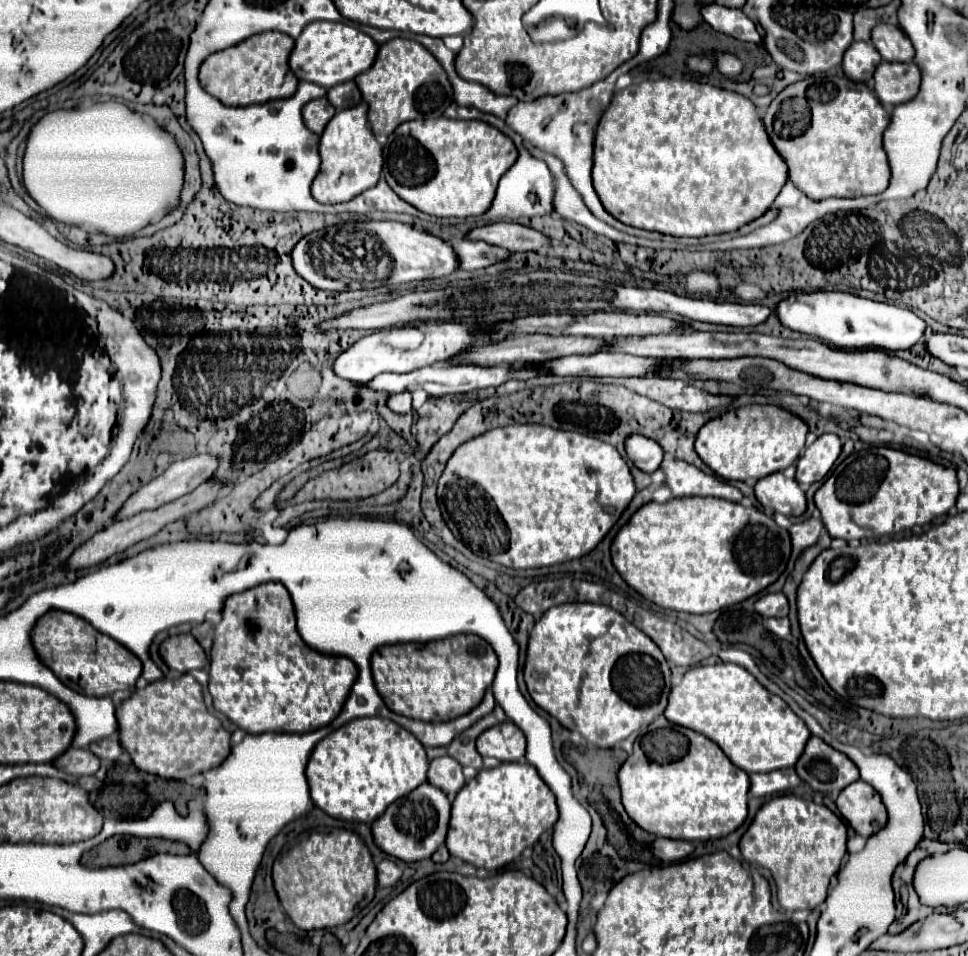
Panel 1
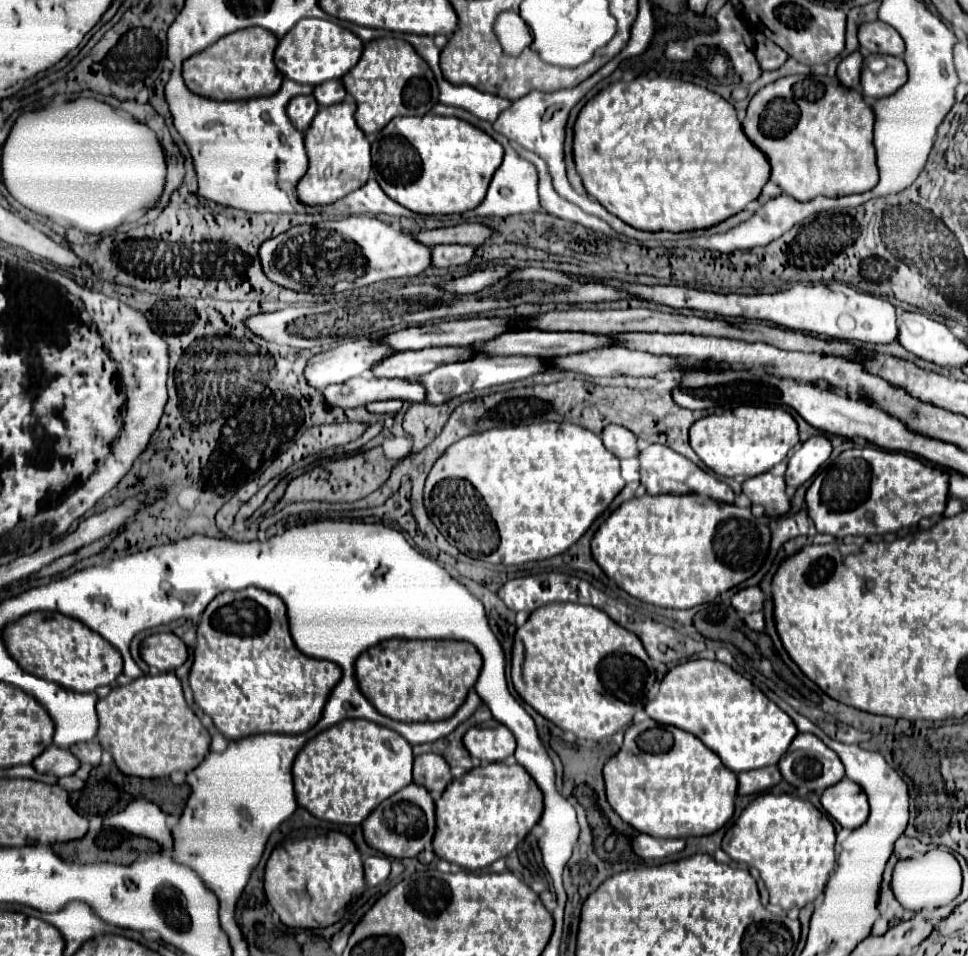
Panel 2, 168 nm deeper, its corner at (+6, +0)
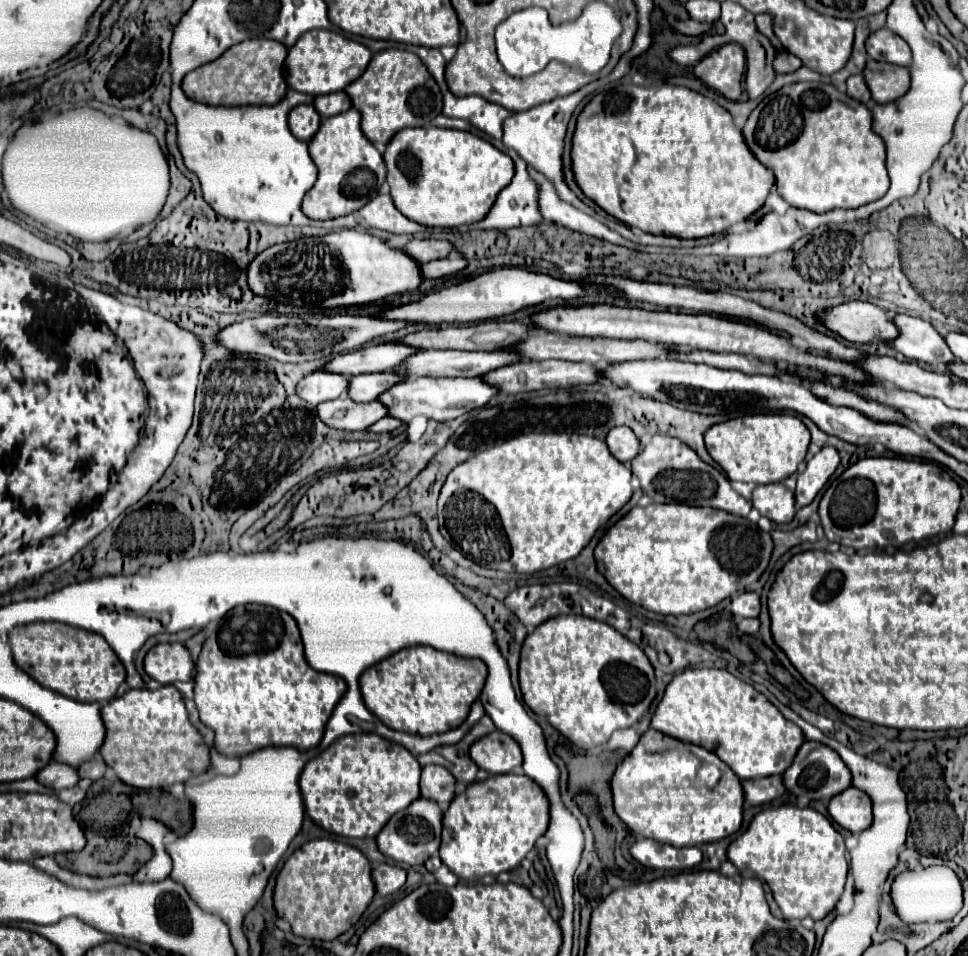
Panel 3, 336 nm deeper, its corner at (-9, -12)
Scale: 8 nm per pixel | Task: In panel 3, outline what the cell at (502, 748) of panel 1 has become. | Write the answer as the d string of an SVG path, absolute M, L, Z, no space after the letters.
M500 730L476 740L470 748L470 756L478 768L488 774L508 774L512 768L522 764L522 750L518 742Z

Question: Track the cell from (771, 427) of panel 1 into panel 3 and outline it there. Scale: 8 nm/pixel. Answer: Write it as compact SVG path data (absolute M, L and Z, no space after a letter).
M780 412L740 416L714 424L706 430L704 438L710 456L724 468L730 480L754 484L772 484L786 480L798 470L810 444L808 428L804 422L795 414Z

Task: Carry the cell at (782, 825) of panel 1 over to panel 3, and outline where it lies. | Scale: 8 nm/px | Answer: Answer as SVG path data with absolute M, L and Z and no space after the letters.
M782 804L778 808L758 812L752 818L748 830L730 844L728 860L740 872L750 872L760 880L766 880L784 918L798 918L798 920L806 916L810 916L812 920L822 920L830 910L834 910L838 898L844 892L848 876L848 860L842 834L832 826L832 822L826 816L822 816L814 808L798 808L792 804Z

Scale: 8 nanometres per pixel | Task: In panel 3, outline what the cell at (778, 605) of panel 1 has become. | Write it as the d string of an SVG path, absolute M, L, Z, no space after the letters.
M742 592L732 598L730 612L734 618L756 618L760 614L760 596L756 592Z

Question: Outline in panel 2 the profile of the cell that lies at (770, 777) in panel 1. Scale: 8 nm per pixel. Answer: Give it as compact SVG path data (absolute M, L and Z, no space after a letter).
M777 766L759 768L759 770L753 770L753 772L741 772L737 778L739 778L739 794L765 792L765 790L777 786L783 780Z

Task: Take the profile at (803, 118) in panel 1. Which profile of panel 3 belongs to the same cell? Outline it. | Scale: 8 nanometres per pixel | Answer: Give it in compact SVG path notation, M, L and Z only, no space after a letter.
M796 82L764 96L764 100L750 112L742 134L752 154L774 172L776 190L790 206L812 212L858 208L882 198L890 186L884 164L886 148L882 138L872 130L870 110L844 92L838 92L832 84Z

